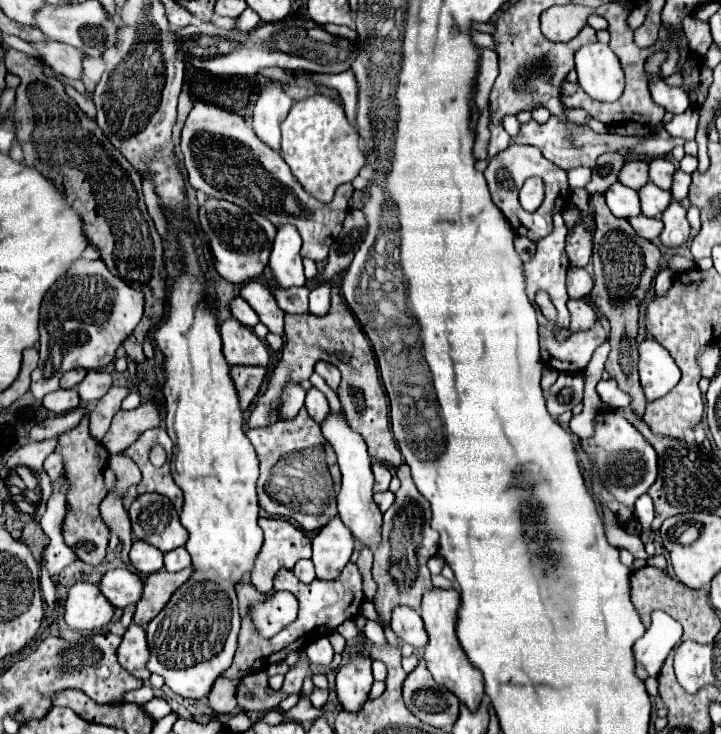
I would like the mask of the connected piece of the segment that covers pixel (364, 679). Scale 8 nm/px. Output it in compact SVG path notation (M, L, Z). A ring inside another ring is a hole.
M356 654L348 664L338 668L336 674L336 692L342 702L342 708L348 712L360 710L362 702L368 698L372 688L372 660L364 654Z

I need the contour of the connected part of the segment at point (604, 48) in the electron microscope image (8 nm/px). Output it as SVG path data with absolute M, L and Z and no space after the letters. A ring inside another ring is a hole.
M592 42L576 50L578 84L600 102L614 102L624 90L624 72L608 44Z

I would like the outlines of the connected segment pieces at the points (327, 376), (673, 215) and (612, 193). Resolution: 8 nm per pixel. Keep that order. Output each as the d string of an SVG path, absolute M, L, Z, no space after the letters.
M318 362L314 370L326 380L326 384L328 384L332 390L338 388L338 384L340 384L340 370L336 370L336 366L332 366L332 364L328 364L328 362Z
M672 200L670 206L662 212L664 230L660 234L660 242L666 248L678 248L688 242L690 238L690 224L686 220L686 210L680 202Z
M614 182L606 192L604 192L606 204L612 210L614 216L618 218L630 218L640 214L640 200L638 194L630 188L626 188L620 182Z

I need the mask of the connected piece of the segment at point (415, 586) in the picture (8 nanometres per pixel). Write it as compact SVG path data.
M400 464L396 468L396 476L400 478L402 486L396 492L394 504L384 512L384 526L382 526L382 544L374 554L374 568L378 592L374 596L374 604L378 614L384 622L390 620L390 612L398 604L406 604L410 608L420 608L420 600L424 590L432 588L430 570L426 566L428 558L438 552L438 534L430 528L430 502L418 492L412 482L408 464Z

